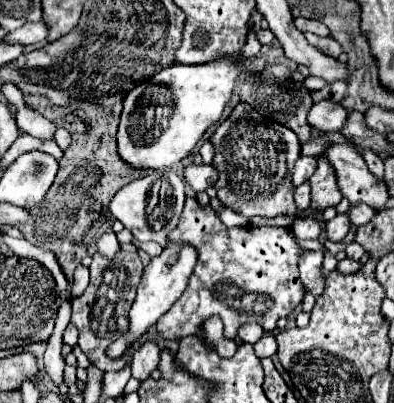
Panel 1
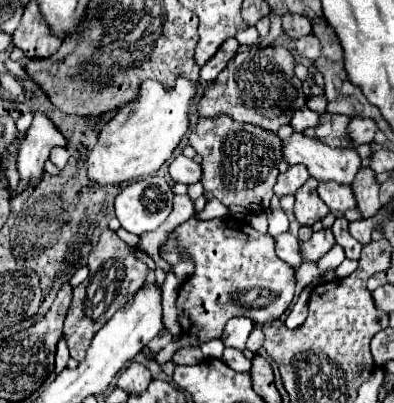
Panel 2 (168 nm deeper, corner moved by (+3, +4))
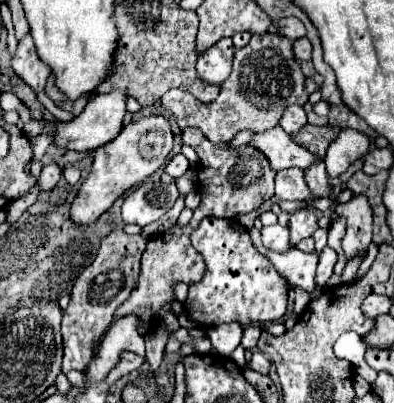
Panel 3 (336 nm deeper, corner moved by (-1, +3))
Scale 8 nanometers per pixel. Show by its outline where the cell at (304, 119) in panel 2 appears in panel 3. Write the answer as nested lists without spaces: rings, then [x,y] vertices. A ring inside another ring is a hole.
[[[290,106],[286,108],[282,120],[280,120],[280,126],[288,132],[288,134],[296,134],[300,128],[306,126],[306,112],[302,106]]]

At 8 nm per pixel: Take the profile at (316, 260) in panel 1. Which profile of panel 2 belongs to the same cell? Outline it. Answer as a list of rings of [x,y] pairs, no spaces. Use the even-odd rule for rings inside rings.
[[[286,231],[286,233],[282,233],[282,235],[276,235],[276,237],[274,237],[274,245],[276,245],[276,255],[278,255],[284,263],[288,263],[288,265],[294,267],[294,269],[298,269],[298,267],[302,265],[300,243],[298,243],[298,239],[296,239],[290,231]]]

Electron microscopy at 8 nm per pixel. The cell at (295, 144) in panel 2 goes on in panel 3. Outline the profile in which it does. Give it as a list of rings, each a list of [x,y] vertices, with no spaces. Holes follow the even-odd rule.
[[[272,128],[270,132],[260,132],[252,138],[252,144],[266,152],[270,156],[270,164],[274,164],[274,170],[284,168],[300,168],[308,170],[322,158],[312,154],[308,148],[294,142],[290,134],[286,134],[282,128]]]

